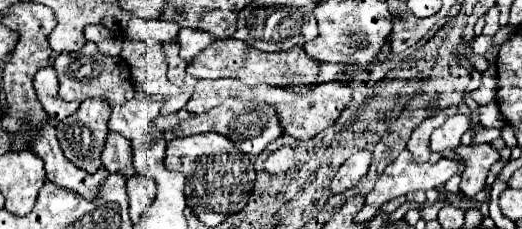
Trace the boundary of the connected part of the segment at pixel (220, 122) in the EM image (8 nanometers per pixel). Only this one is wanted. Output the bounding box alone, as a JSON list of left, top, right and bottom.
[164,96,282,156]

